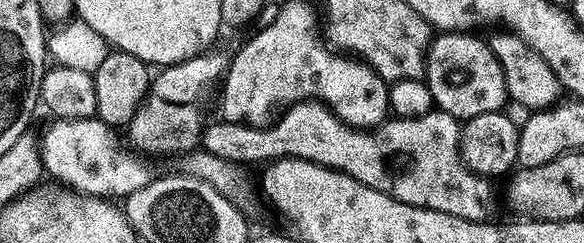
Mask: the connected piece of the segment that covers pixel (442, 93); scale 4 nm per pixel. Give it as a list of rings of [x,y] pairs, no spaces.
[[[444,32],[439,37],[437,42],[431,43],[426,54],[426,85],[433,103],[457,120],[503,111],[508,90],[504,87],[504,67],[495,53],[472,38],[476,36]]]

